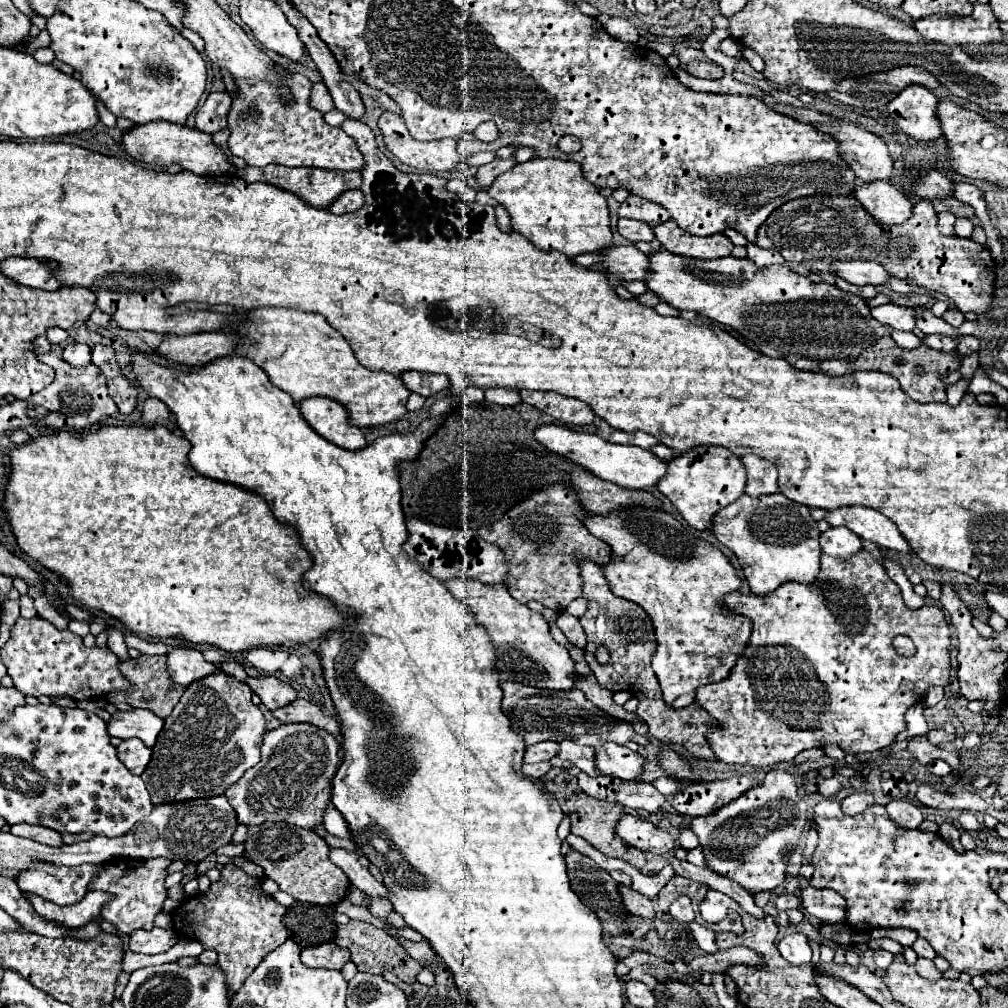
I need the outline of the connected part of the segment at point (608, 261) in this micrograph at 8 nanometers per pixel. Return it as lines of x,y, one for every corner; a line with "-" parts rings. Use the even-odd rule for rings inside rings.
633,244
631,246
609,246
601,252
601,264
607,272
623,282
645,280
645,272
649,272
649,258
641,254

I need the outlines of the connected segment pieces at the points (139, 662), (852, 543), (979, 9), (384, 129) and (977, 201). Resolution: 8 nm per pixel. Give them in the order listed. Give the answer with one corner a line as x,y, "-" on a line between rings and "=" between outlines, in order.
141,654
139,658
119,660
119,672
133,684
133,690
131,692
110,693
106,697
107,702
111,704
115,704
115,702
127,702
133,708
149,708
159,718
169,716
169,712
173,710
173,706
177,704
177,700
181,698
181,694
185,690
177,688
177,684
173,684
169,680
169,672
165,668
167,668
167,658
165,656
147,656
147,654
=
829,528
829,530
821,532
819,544
825,554
841,556
841,558
853,556
861,550
861,538
853,532
849,532
849,528
=
975,4
973,6
973,14
969,14
969,16
931,14
931,16
925,16
921,20
913,20
913,26
927,40
941,40
943,44
949,44
949,46
965,46
965,50
973,52
973,54
985,52
987,48
995,46
995,42
1001,38
999,22
995,20
989,4
=
383,112
379,118
379,130
387,150
403,164
423,172
453,172
461,162
457,156
457,144
453,140
417,142
409,136
401,116
=
955,182
953,184
953,194
951,198
963,202
963,204
969,204
975,208
975,216
983,222
983,220
989,220
987,218
987,208
985,208
985,200
983,200
983,192
973,186
973,184
965,184
965,182

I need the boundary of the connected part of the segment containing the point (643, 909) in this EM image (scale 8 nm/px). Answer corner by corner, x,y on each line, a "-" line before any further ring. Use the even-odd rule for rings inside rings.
619,884
619,894
621,894
625,910
629,910
629,914
643,916
643,918
655,918
655,912
651,910
649,898
641,896
639,892
635,892
633,888
627,888
623,884

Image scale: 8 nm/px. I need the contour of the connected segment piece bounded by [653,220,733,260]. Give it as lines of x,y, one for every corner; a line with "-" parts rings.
673,220
661,224
661,228
653,228
655,238
673,254
689,256
689,258
725,258
731,254
733,244
725,234
713,234
713,236
693,236
685,230
681,230

